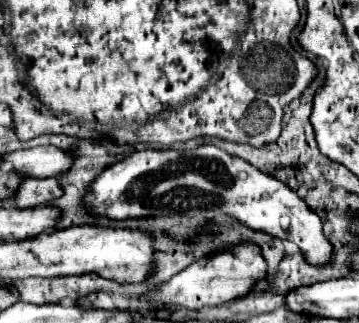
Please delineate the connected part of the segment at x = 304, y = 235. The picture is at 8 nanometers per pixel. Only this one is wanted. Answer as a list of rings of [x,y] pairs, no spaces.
[[[204,144],[192,150],[142,150],[106,168],[92,184],[94,200],[88,202],[92,214],[112,220],[126,218],[200,218],[220,220],[224,214],[240,220],[248,228],[264,230],[276,238],[298,244],[304,260],[312,266],[332,264],[332,244],[322,234],[322,220],[284,182],[256,170],[242,158]]]

